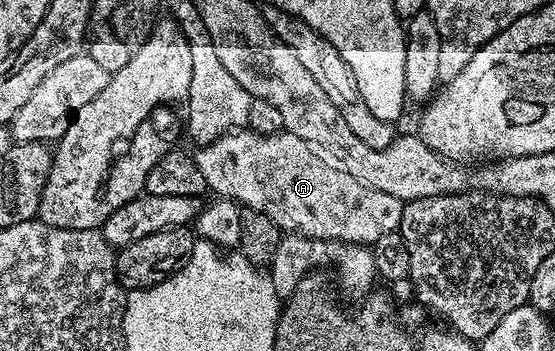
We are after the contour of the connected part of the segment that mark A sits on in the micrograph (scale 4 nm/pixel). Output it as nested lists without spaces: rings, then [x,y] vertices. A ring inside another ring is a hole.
[[[240,128],[229,134],[222,134],[217,140],[200,145],[193,157],[205,184],[212,195],[230,198],[240,207],[255,209],[279,226],[283,232],[304,234],[307,238],[324,238],[330,242],[353,242],[370,244],[376,242],[385,232],[398,230],[405,203],[389,192],[377,192],[361,180],[353,180],[349,172],[336,166],[326,154],[318,151],[301,136],[286,132],[257,134],[250,128]]]

